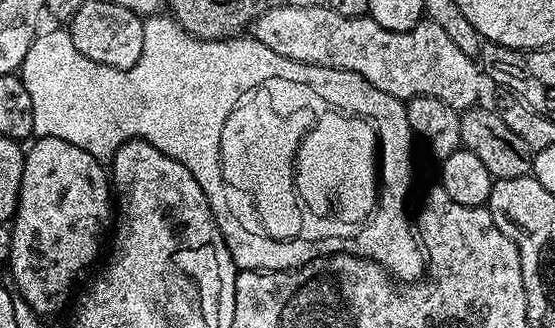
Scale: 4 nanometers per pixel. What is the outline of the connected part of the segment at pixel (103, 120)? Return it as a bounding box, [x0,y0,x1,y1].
[19,16,425,284]

